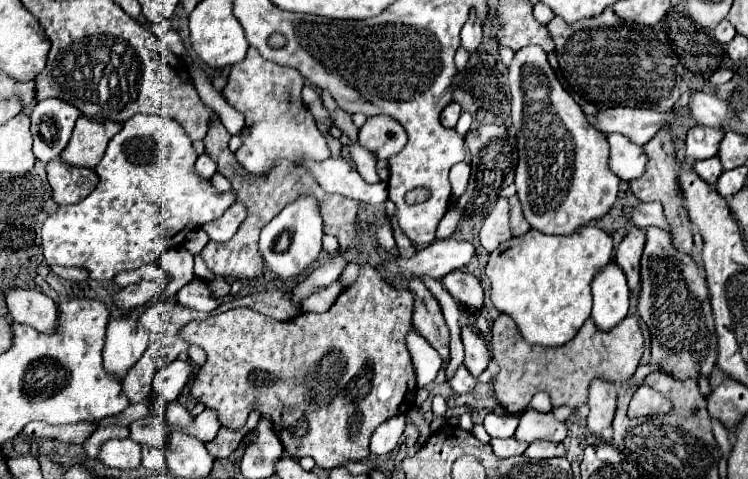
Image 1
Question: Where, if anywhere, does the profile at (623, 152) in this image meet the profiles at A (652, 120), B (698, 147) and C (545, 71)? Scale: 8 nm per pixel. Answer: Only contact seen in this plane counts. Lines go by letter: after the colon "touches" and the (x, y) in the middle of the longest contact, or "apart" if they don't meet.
A: touches (627, 137)
B: apart
C: touches (609, 159)

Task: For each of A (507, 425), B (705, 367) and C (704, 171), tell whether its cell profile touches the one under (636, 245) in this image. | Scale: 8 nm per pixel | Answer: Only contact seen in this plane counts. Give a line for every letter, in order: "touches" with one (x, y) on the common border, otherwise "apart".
A: apart
B: touches (640, 260)
C: apart

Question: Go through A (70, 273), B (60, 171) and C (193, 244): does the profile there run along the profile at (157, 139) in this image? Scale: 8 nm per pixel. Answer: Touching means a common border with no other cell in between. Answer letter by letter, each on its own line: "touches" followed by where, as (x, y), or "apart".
A: touches (74, 265)
B: touches (88, 194)
C: touches (189, 233)

